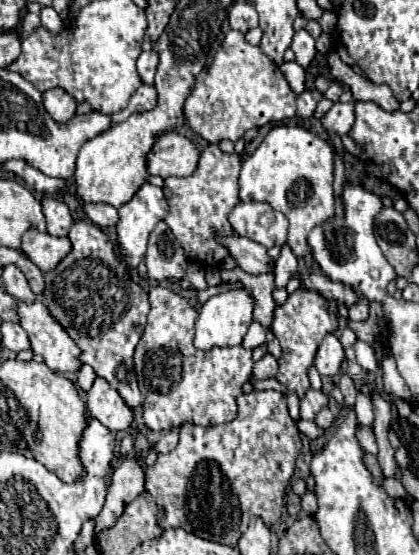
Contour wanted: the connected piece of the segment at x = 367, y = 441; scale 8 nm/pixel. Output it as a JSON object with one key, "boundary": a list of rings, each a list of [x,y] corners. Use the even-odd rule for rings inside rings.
{"boundary":[[[358,425],[356,435],[360,435],[360,445],[364,447],[364,451],[366,451],[366,453],[372,453],[372,455],[376,455],[376,453],[378,453],[376,437],[374,437],[374,433],[372,433],[372,429],[370,429],[370,427],[362,427],[362,425]]]}

